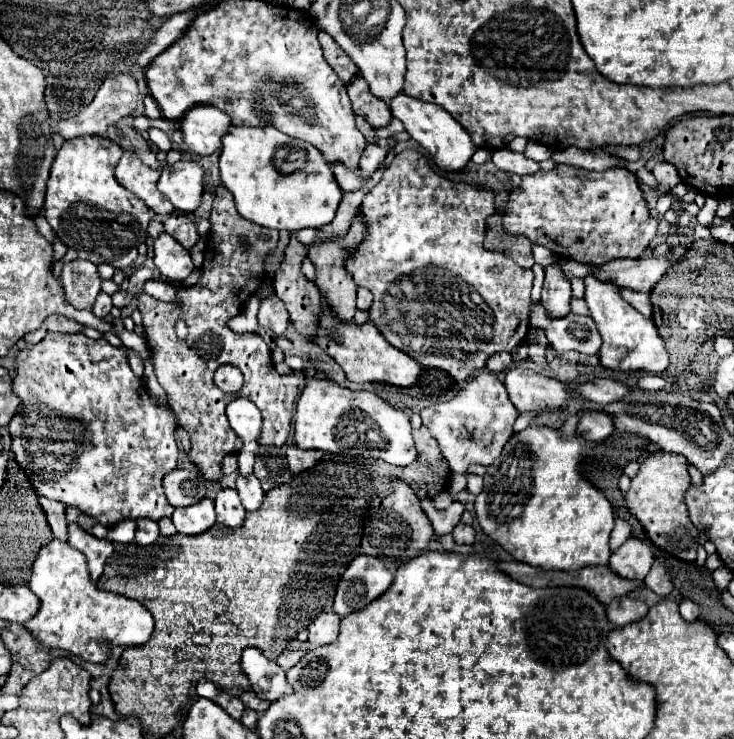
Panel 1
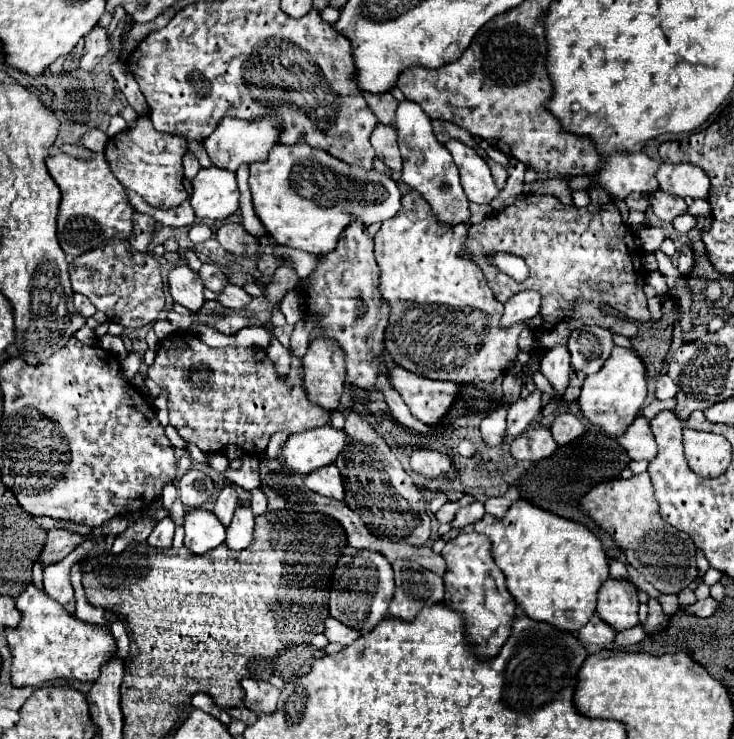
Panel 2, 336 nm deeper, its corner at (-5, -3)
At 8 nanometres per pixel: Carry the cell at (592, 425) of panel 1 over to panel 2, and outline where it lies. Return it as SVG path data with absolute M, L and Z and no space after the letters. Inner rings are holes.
M561 413L555 417L555 421L551 423L551 435L557 441L557 445L567 445L573 439L577 439L581 433L585 431L581 419L577 415L571 413Z

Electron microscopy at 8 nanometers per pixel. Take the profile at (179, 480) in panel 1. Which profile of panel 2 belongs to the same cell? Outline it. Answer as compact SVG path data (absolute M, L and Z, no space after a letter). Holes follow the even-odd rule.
M189 469L179 481L179 499L183 501L185 507L197 509L213 495L213 489L215 485L205 473Z

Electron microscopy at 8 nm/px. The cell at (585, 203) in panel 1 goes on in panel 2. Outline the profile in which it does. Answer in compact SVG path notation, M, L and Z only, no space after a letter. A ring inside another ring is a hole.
M599 187L591 191L591 205L601 211L589 215L585 213L589 207L567 207L551 195L529 193L519 195L511 207L493 213L467 229L463 255L481 267L499 301L507 301L525 289L539 291L543 324L534 333L543 351L555 345L567 345L571 331L583 325L599 323L599 327L631 339L637 335L635 321L645 323L651 319L643 293L645 269L641 253L635 247L633 231L621 221L619 209ZM493 253L511 253L525 259L529 277L519 283L501 273L497 267L489 265L487 257ZM609 309L627 319L607 319L605 311Z

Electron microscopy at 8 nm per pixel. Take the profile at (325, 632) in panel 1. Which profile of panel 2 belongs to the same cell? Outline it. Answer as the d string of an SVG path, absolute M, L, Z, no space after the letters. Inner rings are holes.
M329 617L325 621L325 637L331 641L331 643L343 643L343 645L349 645L353 643L357 637L359 637L359 631L351 629L351 627L345 627L343 623L335 621L333 617Z

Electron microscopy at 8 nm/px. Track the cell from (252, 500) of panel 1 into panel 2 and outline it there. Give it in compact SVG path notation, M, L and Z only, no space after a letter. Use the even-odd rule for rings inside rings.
M261 489L251 491L251 509L253 509L255 515L265 515L269 511L267 497L265 497L265 493Z

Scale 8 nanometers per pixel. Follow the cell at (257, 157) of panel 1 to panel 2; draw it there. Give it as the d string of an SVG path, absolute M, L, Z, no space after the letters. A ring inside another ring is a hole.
M297 143L291 147L277 145L269 153L267 161L251 163L249 169L251 169L249 189L253 195L255 213L265 225L265 229L269 231L269 235L275 239L275 243L295 247L317 257L323 257L335 251L343 229L351 225L353 221L361 221L365 223L365 227L373 223L383 223L391 219L401 207L401 191L389 173L379 173L375 169L363 169L363 167L351 167L335 159L327 151L309 147L305 143Z

